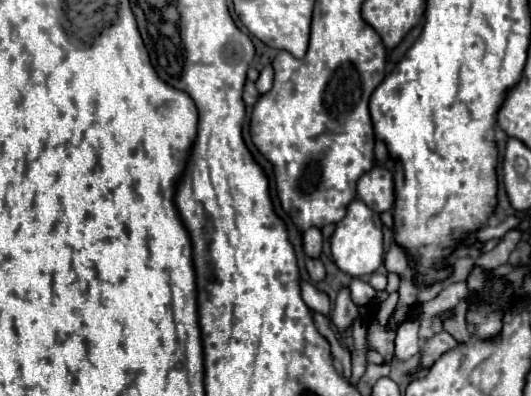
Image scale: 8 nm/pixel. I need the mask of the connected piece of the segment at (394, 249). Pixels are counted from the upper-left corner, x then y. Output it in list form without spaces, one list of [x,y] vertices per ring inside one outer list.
[[[392,243],[386,259],[384,259],[384,267],[388,273],[396,273],[400,275],[400,279],[404,279],[408,275],[408,259],[406,259],[406,253]]]

